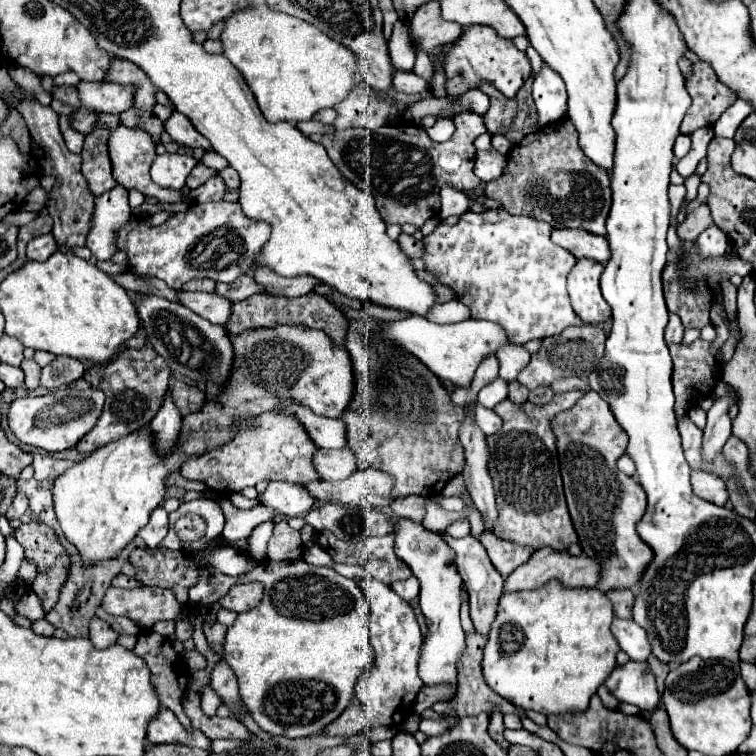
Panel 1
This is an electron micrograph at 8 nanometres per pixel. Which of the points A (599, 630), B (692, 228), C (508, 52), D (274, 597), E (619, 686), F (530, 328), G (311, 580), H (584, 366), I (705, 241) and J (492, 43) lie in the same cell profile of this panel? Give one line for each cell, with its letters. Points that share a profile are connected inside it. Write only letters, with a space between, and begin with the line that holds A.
A
B
C J
D G
E
F
H
I

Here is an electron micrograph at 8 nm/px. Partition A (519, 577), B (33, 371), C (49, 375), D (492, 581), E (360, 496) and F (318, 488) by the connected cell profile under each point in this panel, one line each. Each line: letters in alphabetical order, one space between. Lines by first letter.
A
B
C
D
E F

